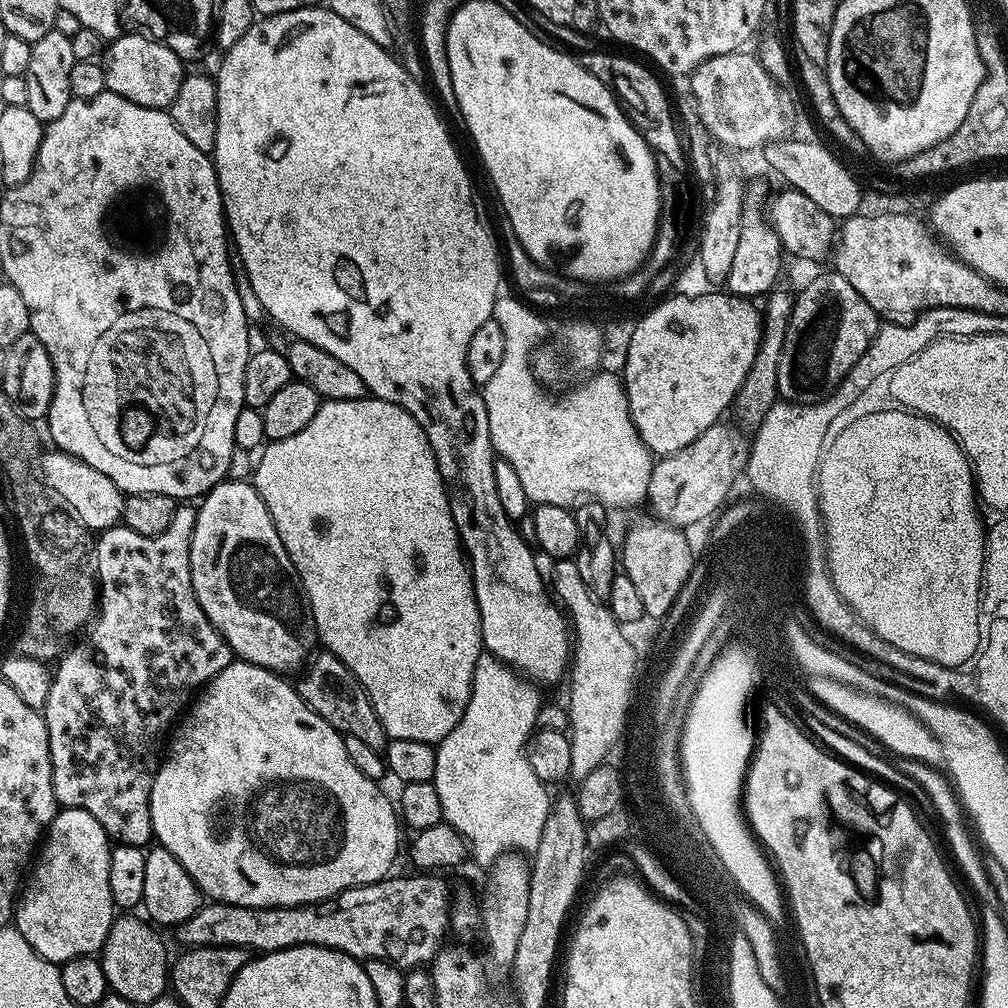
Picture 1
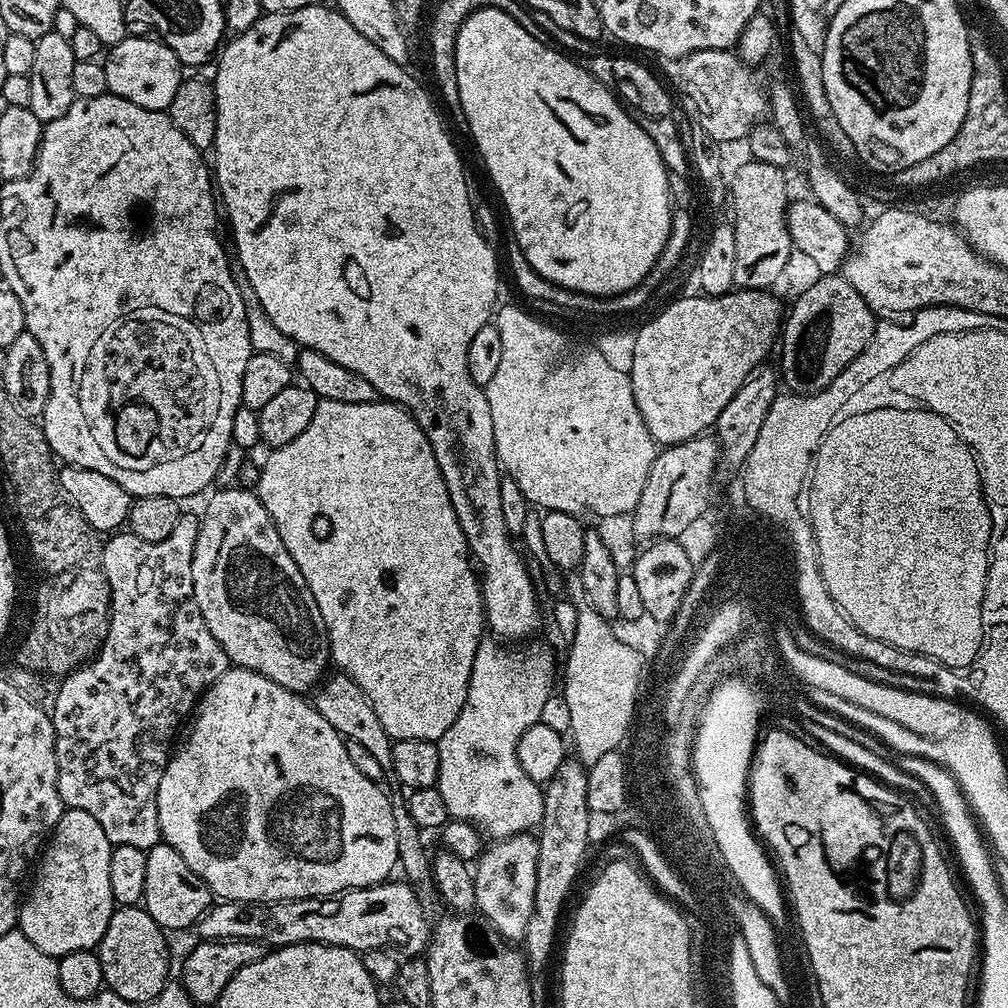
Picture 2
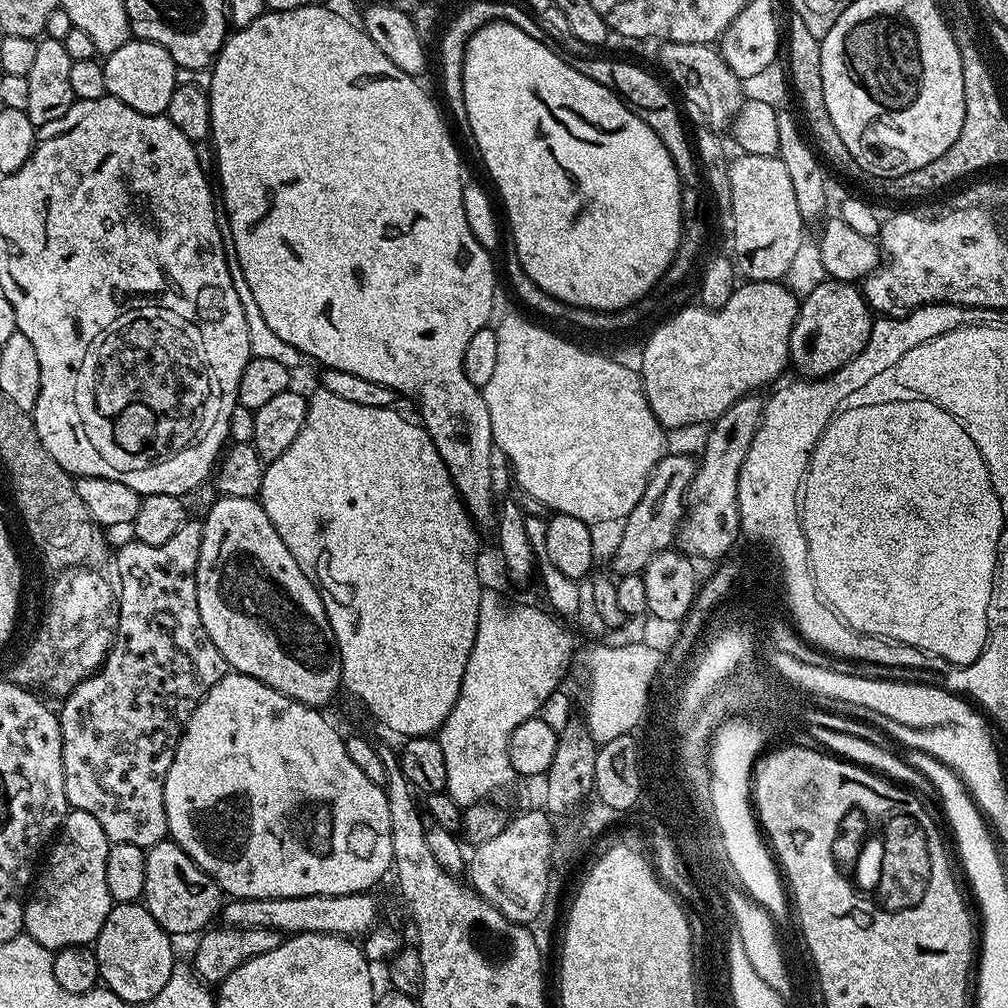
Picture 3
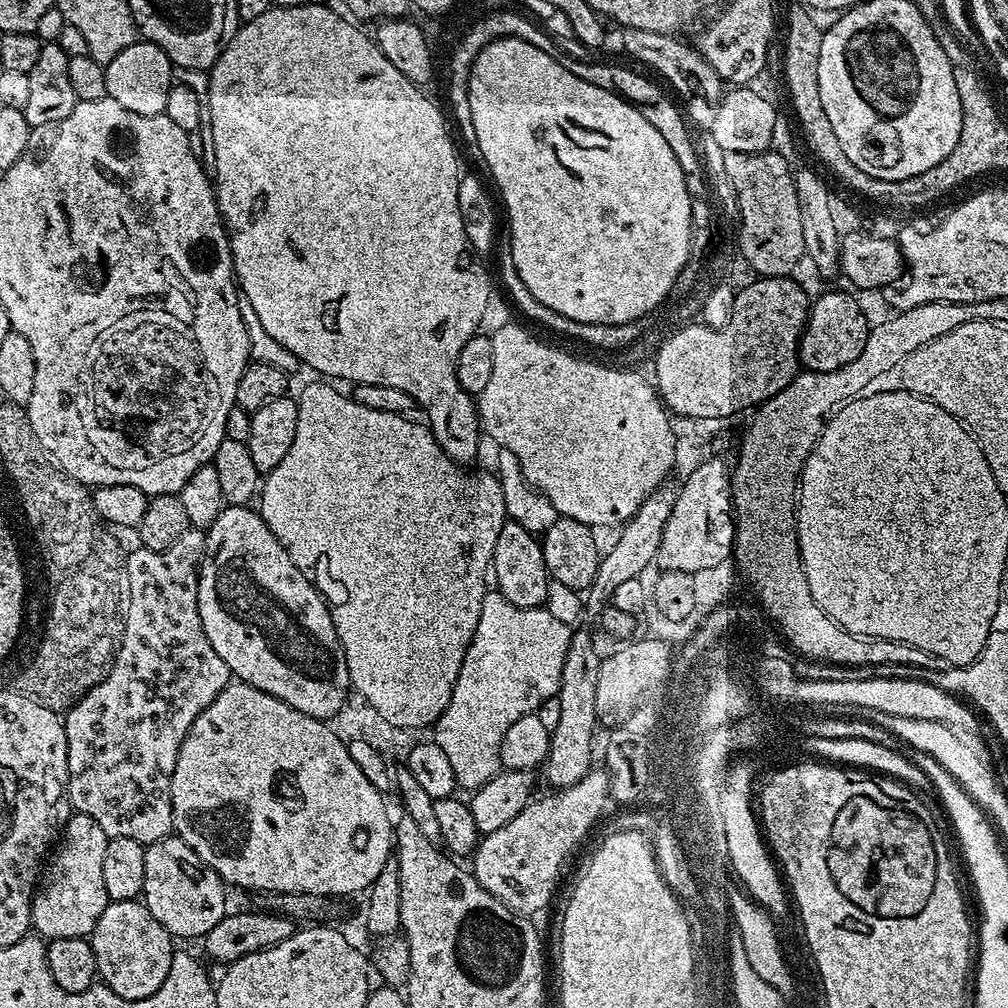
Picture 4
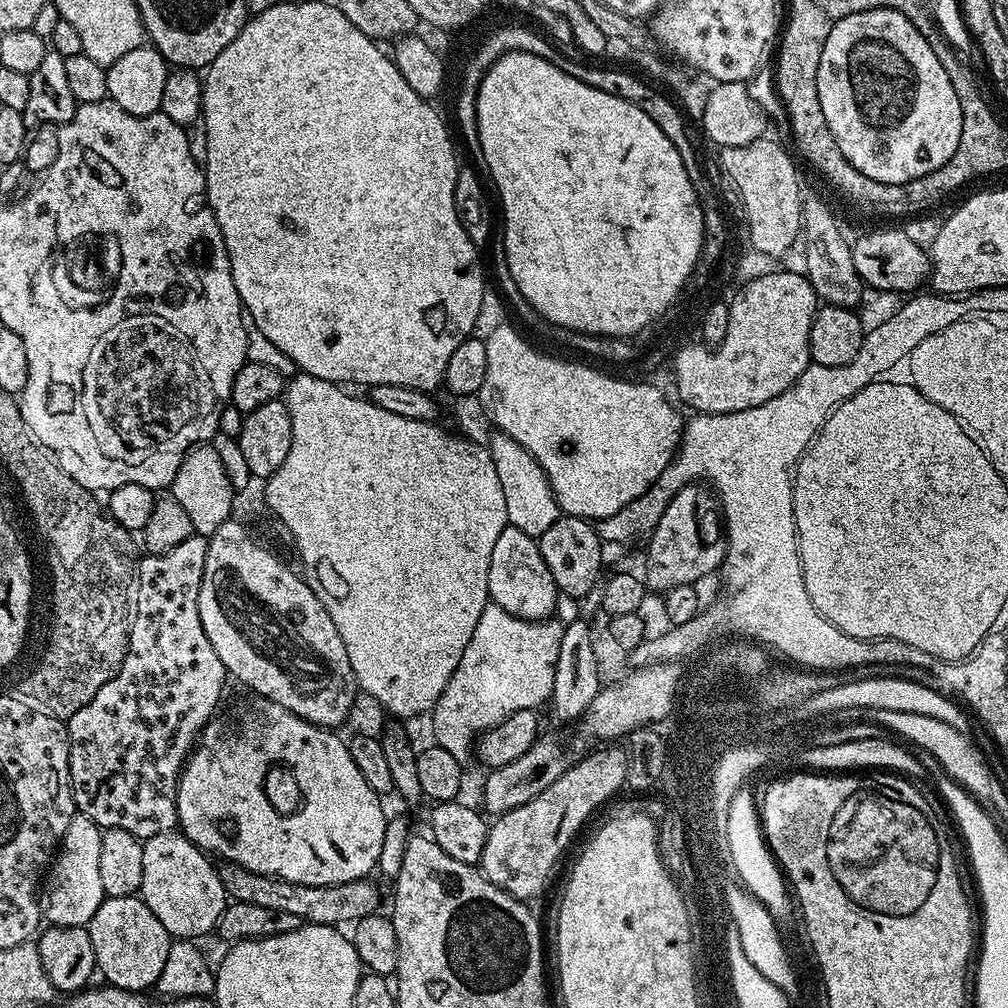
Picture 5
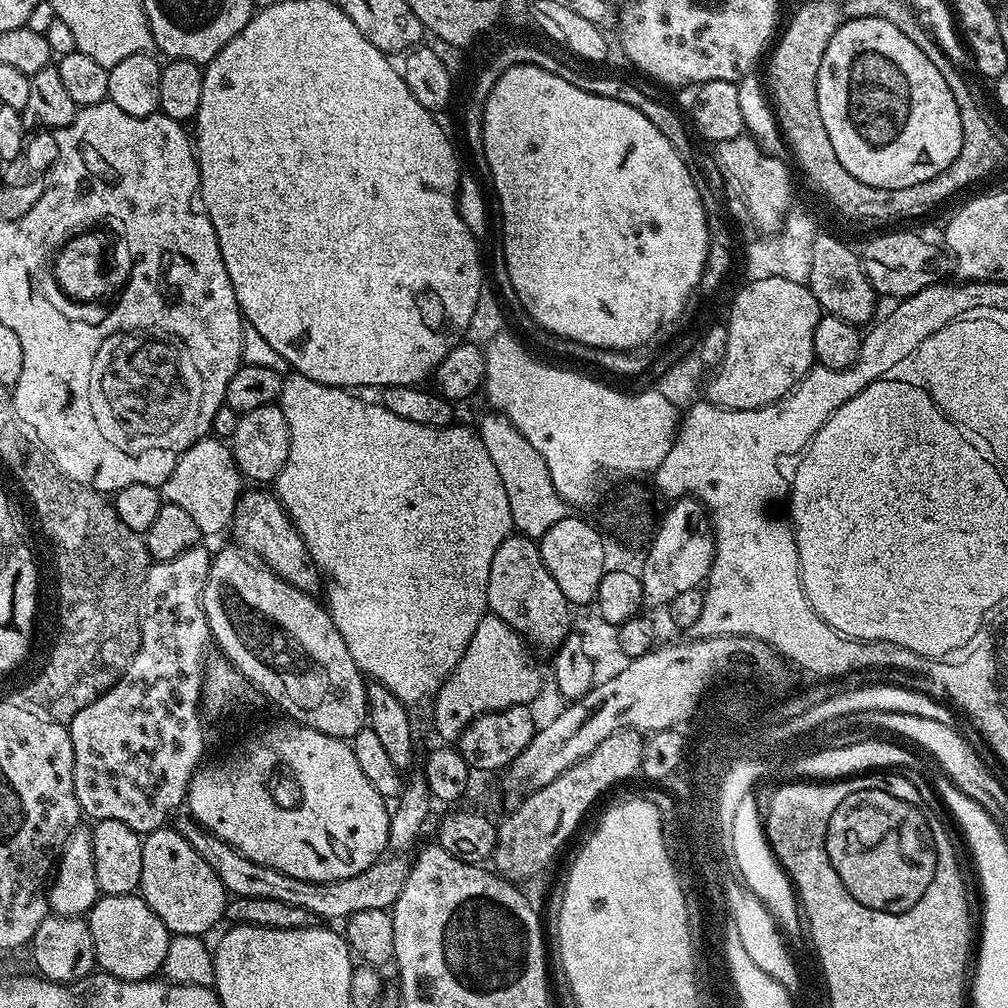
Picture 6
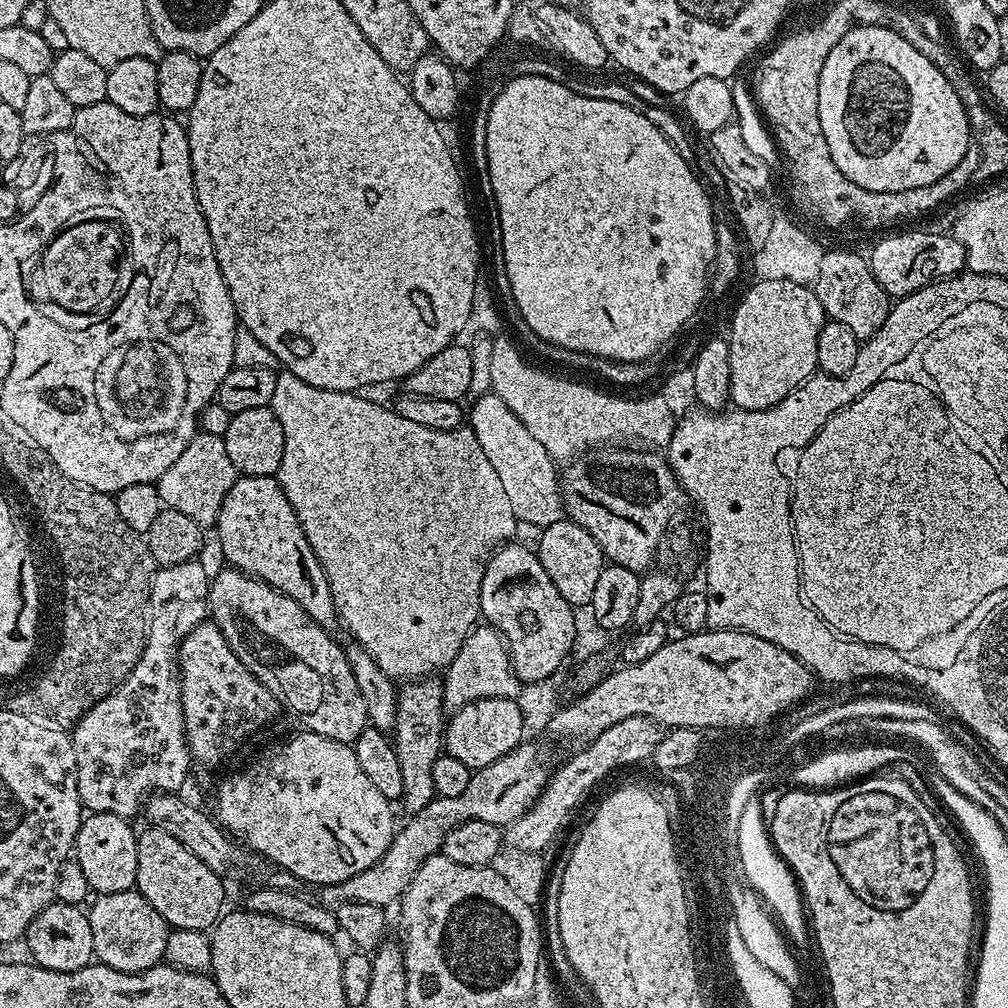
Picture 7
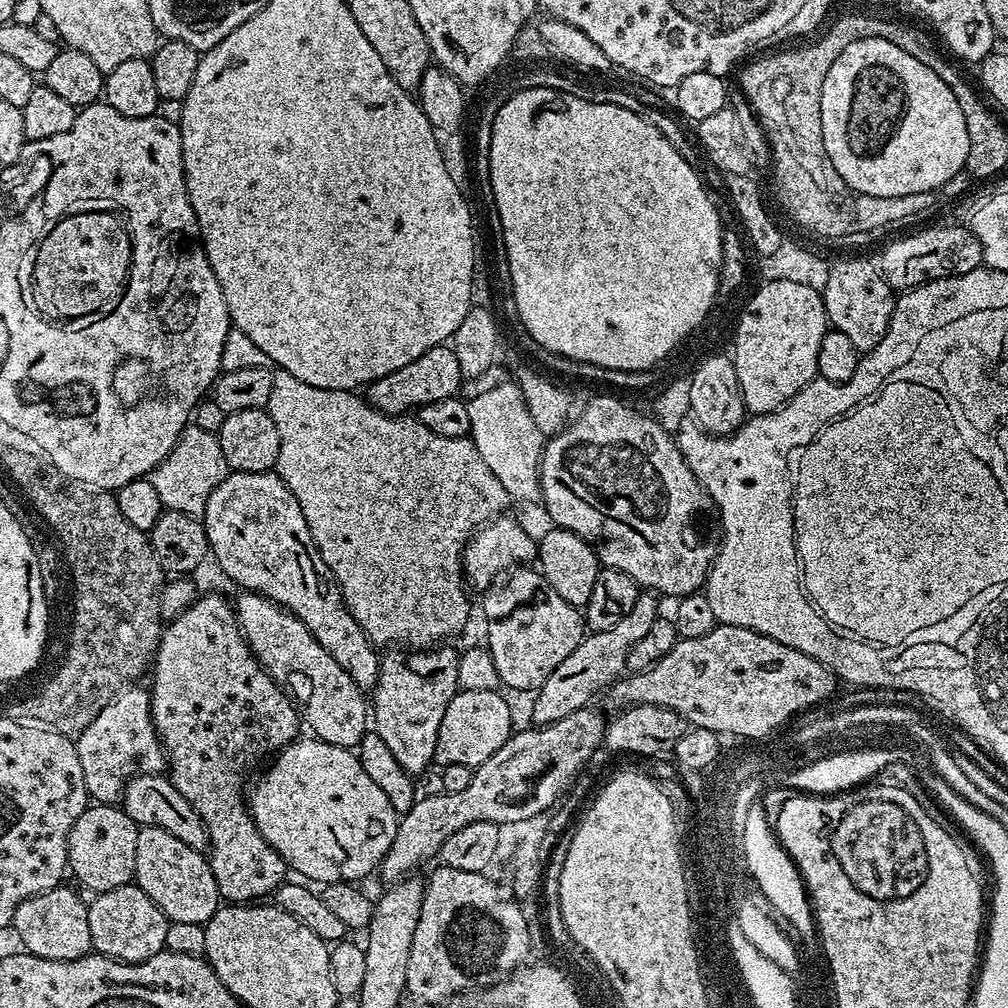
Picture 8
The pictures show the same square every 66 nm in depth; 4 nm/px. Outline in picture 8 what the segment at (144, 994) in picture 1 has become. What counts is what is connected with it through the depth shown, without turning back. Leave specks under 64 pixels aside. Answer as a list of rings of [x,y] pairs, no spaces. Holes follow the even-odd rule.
[[[136,883],[93,895],[88,904],[92,947],[101,956],[141,964],[146,958],[165,951],[166,930],[170,923],[164,911]]]

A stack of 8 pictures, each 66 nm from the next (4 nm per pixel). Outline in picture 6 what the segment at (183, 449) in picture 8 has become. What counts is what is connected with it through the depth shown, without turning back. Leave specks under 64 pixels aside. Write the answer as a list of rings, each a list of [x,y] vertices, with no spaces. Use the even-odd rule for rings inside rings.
[[[207,436],[181,453],[179,462],[162,485],[165,501],[186,511],[197,523],[203,537],[227,531],[237,502],[244,488],[244,479],[237,468],[231,447],[215,436]]]

